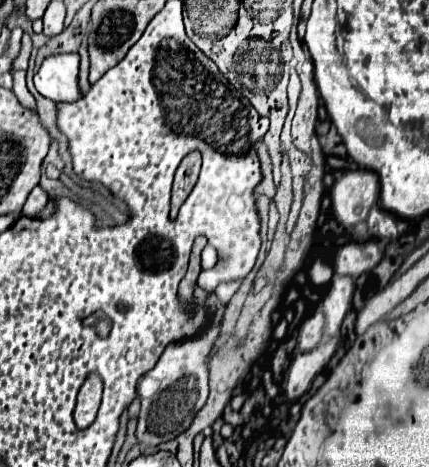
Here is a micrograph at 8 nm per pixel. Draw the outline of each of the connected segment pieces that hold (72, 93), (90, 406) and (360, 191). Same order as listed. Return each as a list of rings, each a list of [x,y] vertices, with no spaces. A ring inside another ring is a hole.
[[[77,53],[51,55],[43,61],[41,69],[35,75],[35,89],[55,103],[73,103],[81,97],[77,73],[79,73]]]
[[[89,373],[81,385],[73,419],[78,429],[85,429],[95,421],[103,393],[103,382],[97,373]]]
[[[357,169],[347,171],[331,189],[331,205],[335,219],[351,229],[353,225],[367,219],[369,209],[377,203],[377,175],[373,171]]]

